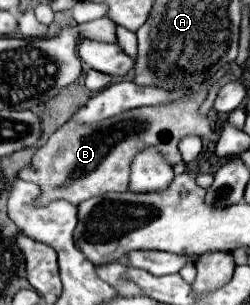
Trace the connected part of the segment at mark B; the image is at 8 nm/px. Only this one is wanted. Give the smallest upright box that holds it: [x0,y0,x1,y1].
[20,72,224,204]

